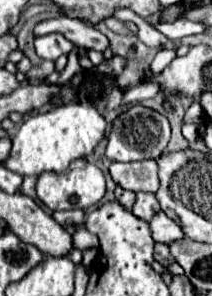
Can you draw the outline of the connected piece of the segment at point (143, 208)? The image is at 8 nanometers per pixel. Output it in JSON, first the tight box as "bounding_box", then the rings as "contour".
{"bounding_box":[131,191,159,221],"contour":[[[139,191],[137,193],[137,201],[135,201],[135,205],[133,205],[131,211],[133,211],[135,217],[151,221],[151,217],[159,211],[159,201],[155,199],[155,193],[143,193],[143,191]]]}

